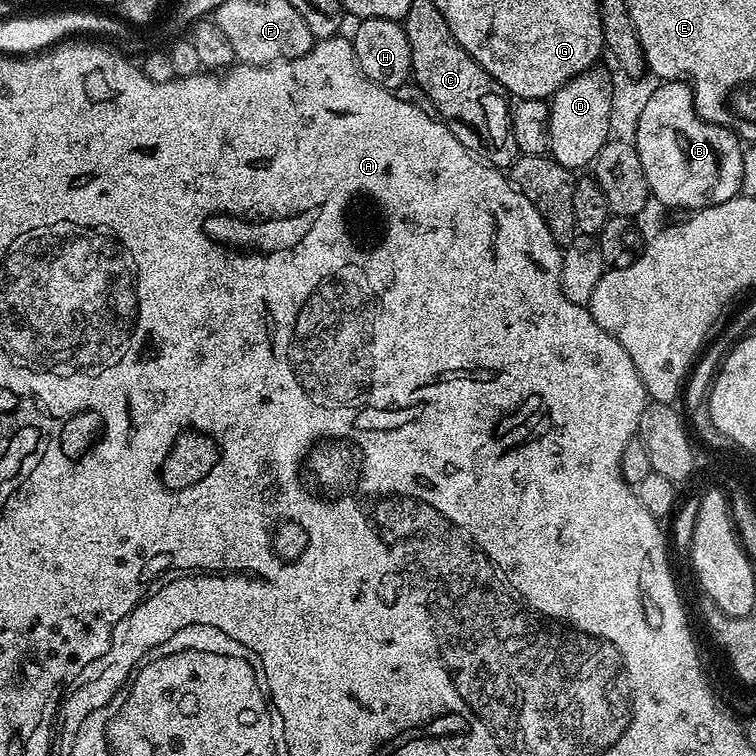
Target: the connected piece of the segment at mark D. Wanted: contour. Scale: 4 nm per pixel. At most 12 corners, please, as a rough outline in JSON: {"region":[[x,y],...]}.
{"region":[[604,66],[550,97],[552,159],[587,169],[609,139]]}

